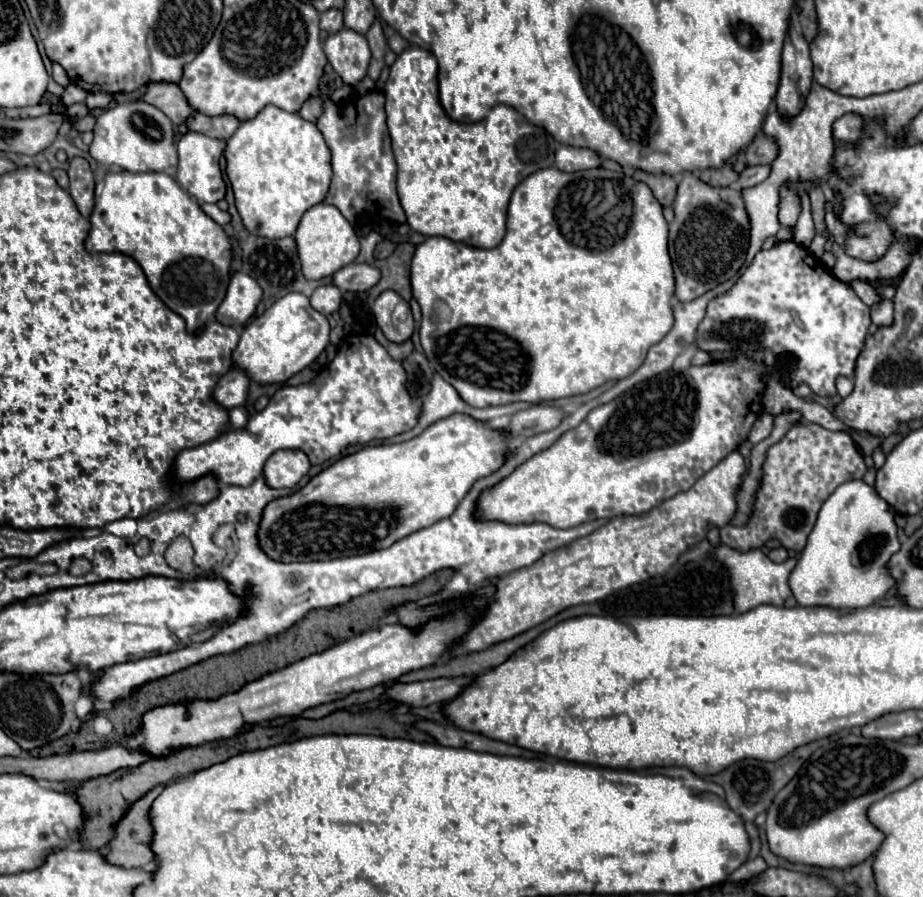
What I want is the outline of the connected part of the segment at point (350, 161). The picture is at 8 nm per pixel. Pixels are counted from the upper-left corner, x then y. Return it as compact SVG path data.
M381 90L367 92L343 108L337 106L331 98L325 98L323 114L317 120L317 128L323 134L333 156L331 160L333 180L325 196L325 202L337 206L339 212L351 224L355 224L357 216L365 210L373 210L379 216L389 218L397 224L405 222L405 214L395 192L397 168L391 152L391 140L385 124L383 104L385 104L385 96Z

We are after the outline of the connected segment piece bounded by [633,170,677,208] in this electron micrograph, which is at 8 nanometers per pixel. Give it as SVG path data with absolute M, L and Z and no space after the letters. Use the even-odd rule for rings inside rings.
M637 170L633 174L633 180L635 182L643 182L651 188L655 200L667 208L671 206L671 202L675 200L675 194L677 194L677 182L671 178L671 176L653 176L653 174L645 174L641 170Z

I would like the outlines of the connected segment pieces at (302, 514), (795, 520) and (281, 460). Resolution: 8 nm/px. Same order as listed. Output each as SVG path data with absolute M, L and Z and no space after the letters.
M453 414L431 424L413 440L387 446L365 446L355 454L343 456L329 468L313 476L301 490L291 496L271 500L261 514L257 528L259 548L275 562L311 562L333 560L355 554L389 548L395 540L451 516L455 506L467 494L471 484L503 464L507 452L507 436L475 422L469 416Z
M799 422L767 450L763 480L755 494L753 514L745 526L723 526L721 542L739 550L761 548L769 538L777 538L787 550L801 552L815 524L815 516L827 496L843 482L863 478L865 462L847 432L833 432L813 422Z
M277 450L265 462L265 480L273 488L293 488L311 468L303 450Z

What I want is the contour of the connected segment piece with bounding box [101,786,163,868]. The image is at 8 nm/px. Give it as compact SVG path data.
M155 786L143 798L133 802L121 820L113 826L113 836L109 844L101 850L109 864L121 868L137 868L153 862L153 852L149 850L151 824L147 820L147 808L151 800L159 796L163 786Z

